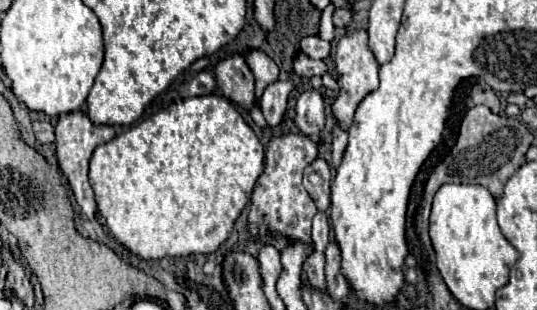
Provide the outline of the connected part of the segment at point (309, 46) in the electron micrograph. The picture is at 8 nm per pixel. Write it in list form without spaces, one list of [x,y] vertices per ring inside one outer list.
[[[305,36],[301,40],[301,50],[311,58],[327,58],[329,56],[329,42],[321,40],[319,36]]]

